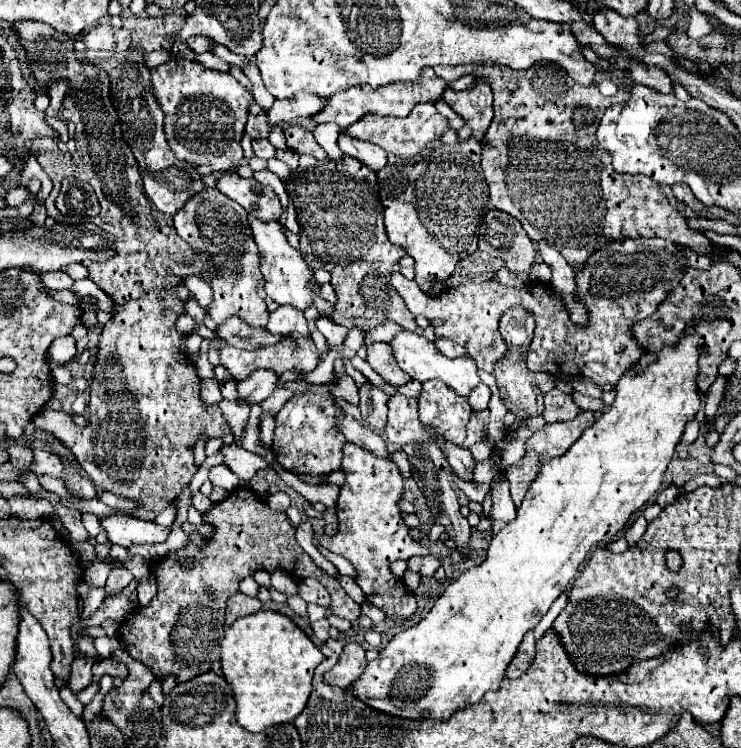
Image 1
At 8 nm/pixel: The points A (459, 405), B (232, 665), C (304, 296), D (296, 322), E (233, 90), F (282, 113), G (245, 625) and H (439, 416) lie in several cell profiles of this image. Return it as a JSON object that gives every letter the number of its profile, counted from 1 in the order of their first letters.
{"A":1,"B":2,"C":3,"D":4,"E":5,"F":6,"G":2,"H":1}

